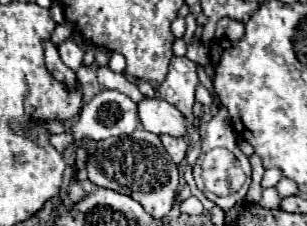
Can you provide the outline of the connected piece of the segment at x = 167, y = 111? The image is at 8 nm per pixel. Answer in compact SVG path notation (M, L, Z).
M145 98L139 104L139 120L143 128L153 134L185 136L187 132L185 116L173 104L161 98Z

